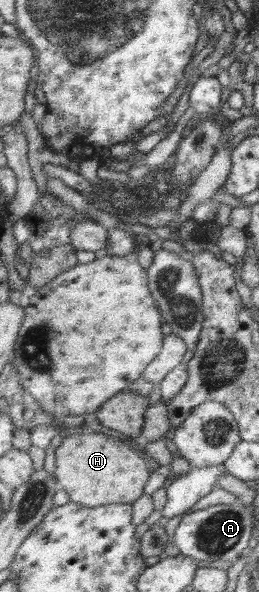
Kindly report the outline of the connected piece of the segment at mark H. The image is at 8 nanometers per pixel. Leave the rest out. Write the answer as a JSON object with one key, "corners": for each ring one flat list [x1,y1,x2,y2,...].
{"corners":[[90,431,65,436,56,449,55,465,54,474,70,501,91,507,113,503,132,505,143,496,145,484,151,474,148,462,126,442]]}

